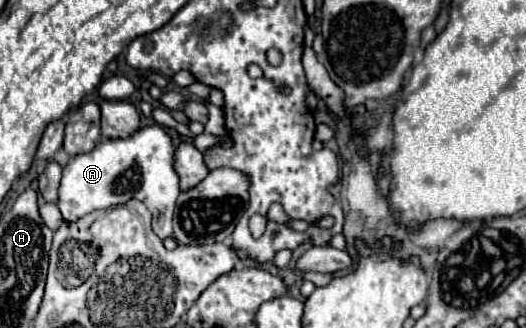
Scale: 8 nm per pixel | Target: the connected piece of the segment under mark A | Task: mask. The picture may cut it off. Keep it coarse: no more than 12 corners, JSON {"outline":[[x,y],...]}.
{"outline":[[157,124],[63,168],[63,220],[131,198],[171,236],[173,144]]}

